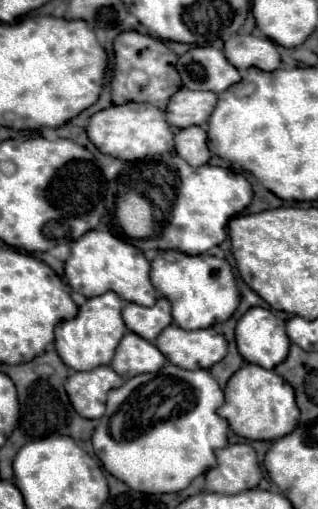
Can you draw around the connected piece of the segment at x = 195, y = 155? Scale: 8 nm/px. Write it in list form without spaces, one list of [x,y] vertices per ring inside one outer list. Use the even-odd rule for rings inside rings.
[[[200,126],[184,128],[176,134],[176,152],[180,158],[184,158],[190,166],[202,166],[208,164],[212,152],[208,150],[208,134]]]

